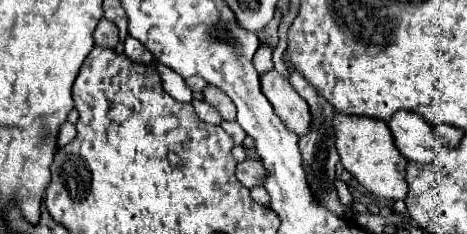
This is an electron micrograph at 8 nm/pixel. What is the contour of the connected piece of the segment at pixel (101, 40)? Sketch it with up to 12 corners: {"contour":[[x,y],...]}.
{"contour":[[101,18],[93,38],[97,46],[113,50],[119,30]]}

